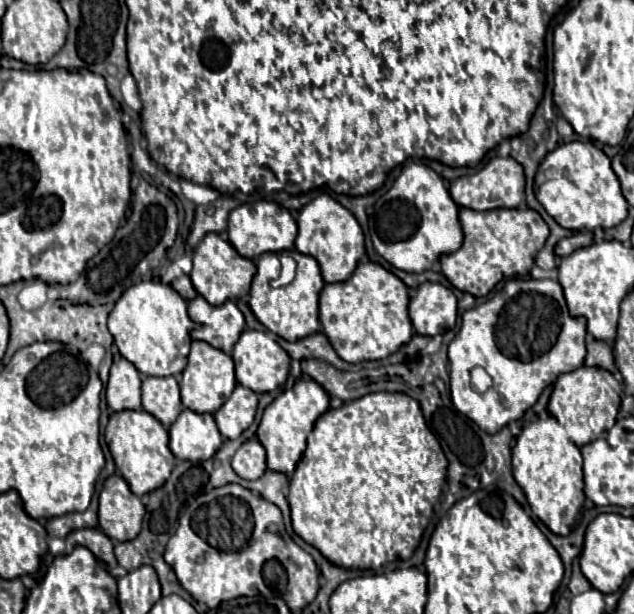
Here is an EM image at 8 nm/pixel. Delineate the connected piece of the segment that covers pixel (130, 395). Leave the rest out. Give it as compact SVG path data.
M118 353L114 355L114 363L110 367L106 401L108 401L108 407L114 411L140 409L140 373L130 361L126 361Z

